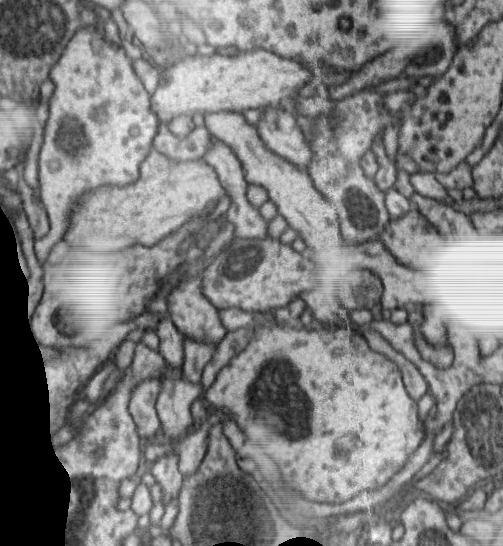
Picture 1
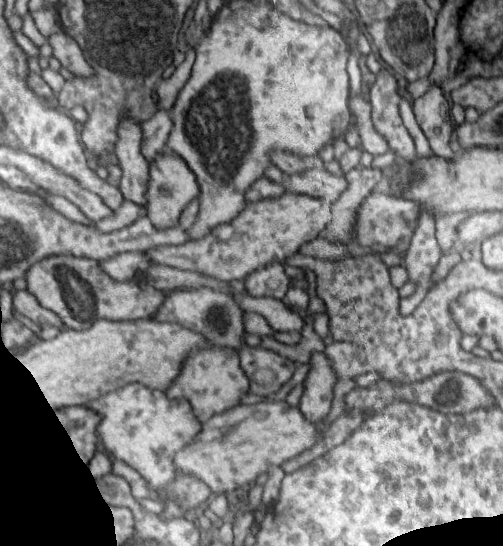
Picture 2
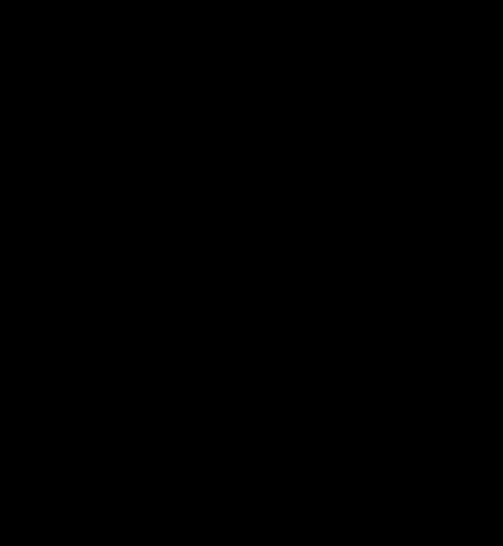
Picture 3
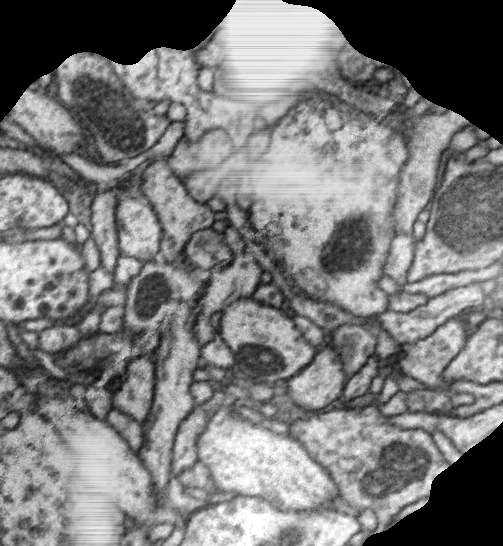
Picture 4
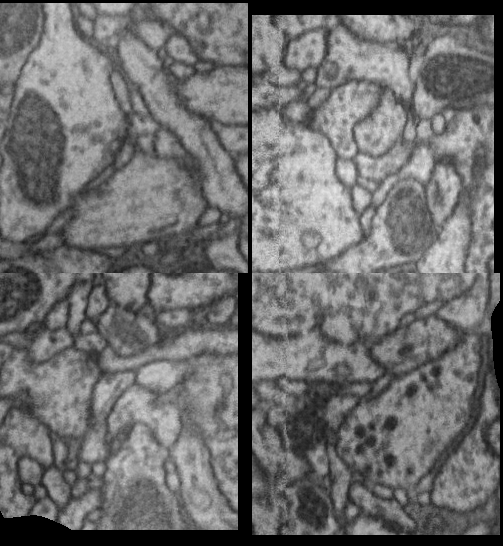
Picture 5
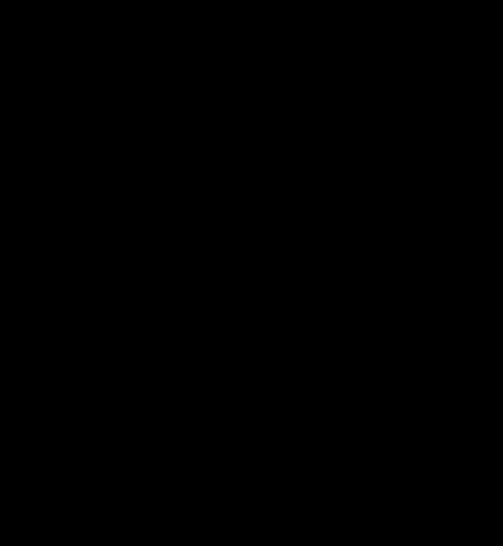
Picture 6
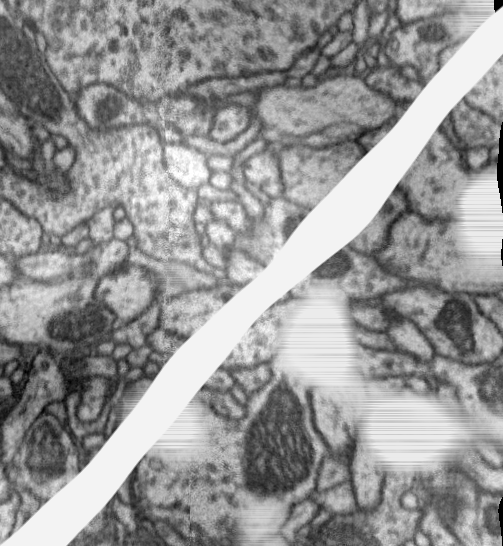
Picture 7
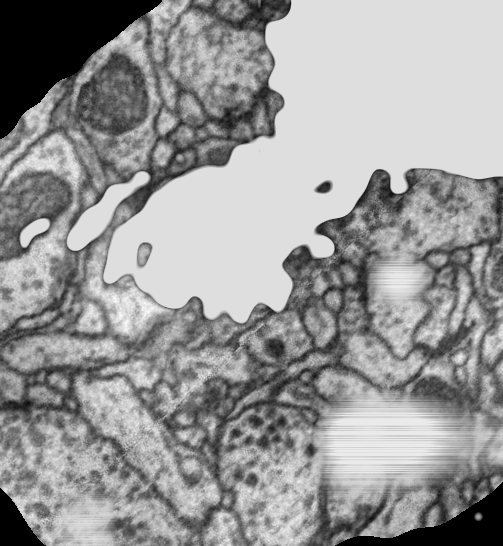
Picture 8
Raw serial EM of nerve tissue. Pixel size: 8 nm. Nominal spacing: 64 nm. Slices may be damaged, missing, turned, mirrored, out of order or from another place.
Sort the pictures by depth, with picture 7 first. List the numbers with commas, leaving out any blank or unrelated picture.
7, 2, 1, 4, 5, 8

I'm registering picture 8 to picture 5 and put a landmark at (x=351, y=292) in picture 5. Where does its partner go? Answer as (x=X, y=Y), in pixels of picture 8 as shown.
(x=139, y=528)

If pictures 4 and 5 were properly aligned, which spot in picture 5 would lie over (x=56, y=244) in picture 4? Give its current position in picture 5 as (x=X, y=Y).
(x=415, y=471)

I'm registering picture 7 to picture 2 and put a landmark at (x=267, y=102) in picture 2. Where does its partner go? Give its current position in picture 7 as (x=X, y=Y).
(x=223, y=459)

